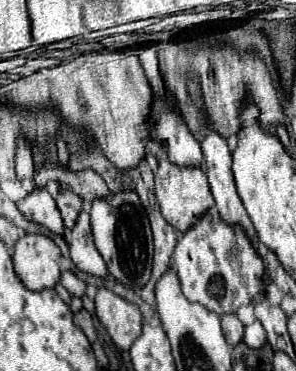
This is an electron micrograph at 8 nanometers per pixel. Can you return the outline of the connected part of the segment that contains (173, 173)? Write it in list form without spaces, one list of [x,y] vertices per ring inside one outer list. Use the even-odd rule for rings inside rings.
[[[167,158],[159,160],[159,170],[155,172],[155,198],[163,218],[179,232],[187,232],[215,204],[207,176],[201,168],[181,168]]]

